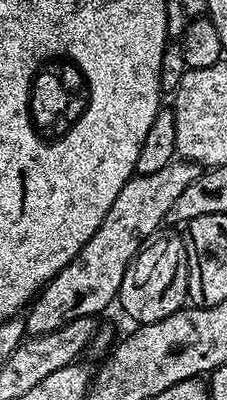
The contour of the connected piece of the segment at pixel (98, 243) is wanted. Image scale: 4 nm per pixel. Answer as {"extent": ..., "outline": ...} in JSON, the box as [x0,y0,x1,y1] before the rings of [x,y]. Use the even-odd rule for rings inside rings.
{"extent":[24,159,198,336],"outline":[[[173,159],[166,167],[162,167],[162,171],[154,171],[154,175],[134,175],[129,181],[125,181],[123,187],[117,189],[114,203],[108,207],[106,219],[100,221],[98,231],[94,231],[94,235],[90,235],[90,239],[82,247],[79,255],[70,259],[68,265],[62,267],[58,271],[58,275],[47,282],[39,296],[31,302],[24,317],[28,328],[27,336],[46,335],[50,331],[62,327],[70,319],[96,317],[111,301],[113,304],[120,296],[122,279],[126,275],[128,264],[136,257],[136,252],[139,251],[147,237],[161,228],[174,199],[178,199],[178,195],[182,195],[182,191],[186,191],[186,187],[190,187],[190,183],[196,176],[198,176],[198,169],[191,161]]]}

